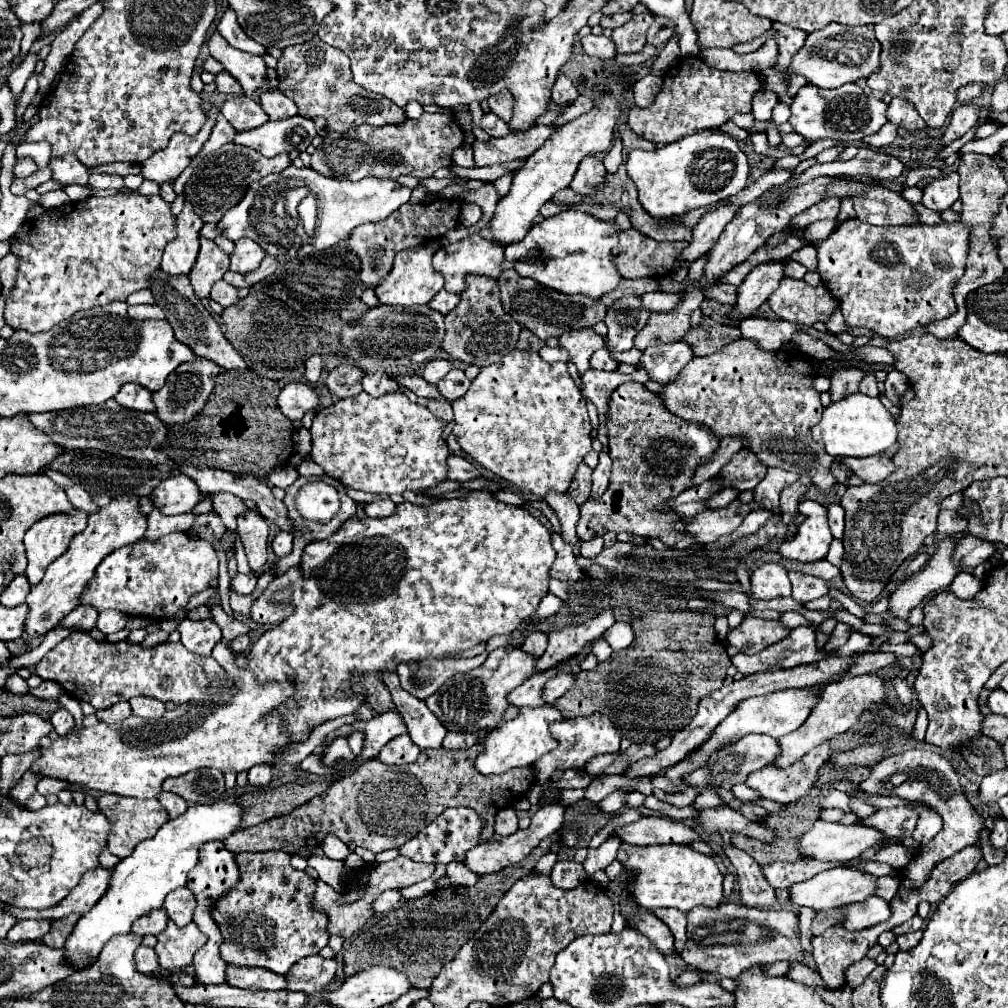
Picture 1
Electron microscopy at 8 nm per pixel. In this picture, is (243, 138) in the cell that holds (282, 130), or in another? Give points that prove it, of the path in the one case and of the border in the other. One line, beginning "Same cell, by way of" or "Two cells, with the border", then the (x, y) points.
Same cell, by way of (262, 133)

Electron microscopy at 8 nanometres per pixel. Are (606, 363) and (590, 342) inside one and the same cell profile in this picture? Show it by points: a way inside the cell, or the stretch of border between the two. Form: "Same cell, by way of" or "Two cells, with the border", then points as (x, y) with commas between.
Two cells, with the border (591, 368), (590, 359), (592, 358), (592, 355), (594, 355), (594, 353), (596, 353), (596, 351), (599, 351), (601, 348), (606, 348)

